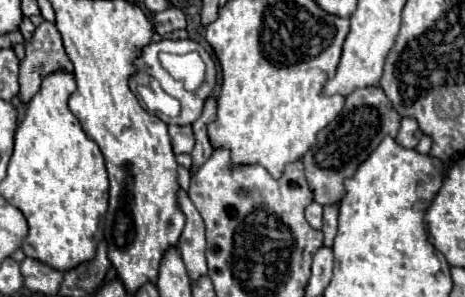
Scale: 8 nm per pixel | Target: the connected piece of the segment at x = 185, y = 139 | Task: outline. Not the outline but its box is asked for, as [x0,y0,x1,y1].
[169,126,195,154]

